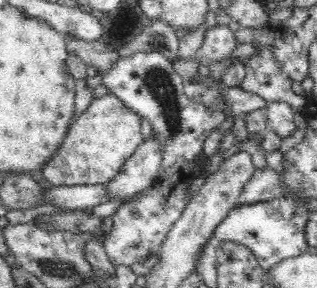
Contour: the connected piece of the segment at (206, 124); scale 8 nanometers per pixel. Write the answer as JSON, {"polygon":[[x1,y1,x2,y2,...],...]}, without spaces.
{"polygon":[[156,51,152,53,136,53,130,57,119,58,116,63,102,75,102,85,110,91,111,95,118,97,134,114,146,119,152,126,153,138,157,139,161,149,161,164,157,179,144,193,134,199,134,201,121,202,116,212,111,215,113,227,109,238,103,243,107,258,116,265,130,266,140,261,146,261,148,257,156,257,161,252,166,234,172,229,176,220,186,209,187,203,191,200,188,195,195,195,192,185,198,177,205,175,204,160,204,141,208,135,220,127,226,119,226,114,215,111,210,107,204,106,198,101,190,99,184,91,186,80,178,75,171,60,162,53]]}

